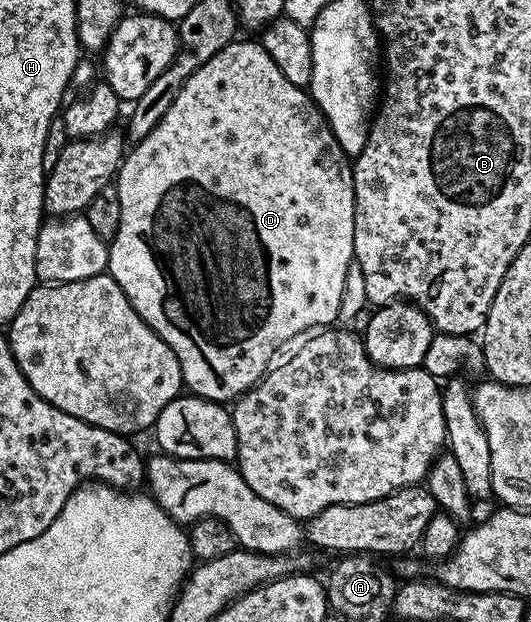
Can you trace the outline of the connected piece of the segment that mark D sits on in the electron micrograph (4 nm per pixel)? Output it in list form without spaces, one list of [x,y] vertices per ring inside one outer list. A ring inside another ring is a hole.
[[[233,39],[226,47],[222,47],[222,51],[218,51],[218,55],[214,55],[214,59],[210,59],[210,63],[202,63],[202,67],[198,67],[198,71],[194,71],[194,75],[190,75],[190,79],[186,79],[182,91],[178,91],[178,99],[174,99],[174,103],[170,103],[170,111],[166,111],[166,115],[162,115],[162,121],[150,131],[150,135],[146,135],[146,139],[135,142],[127,150],[124,160],[120,163],[119,174],[114,181],[118,191],[118,199],[122,203],[122,223],[118,223],[116,237],[108,245],[108,268],[106,270],[108,276],[116,280],[118,287],[122,287],[122,291],[130,299],[134,311],[138,311],[140,318],[167,343],[170,351],[174,351],[182,371],[183,388],[189,394],[204,397],[208,401],[219,401],[221,403],[235,402],[236,398],[242,396],[247,389],[251,389],[253,385],[258,384],[261,377],[268,372],[273,364],[272,356],[291,337],[296,337],[299,333],[304,332],[304,334],[307,334],[317,327],[331,326],[339,318],[342,287],[346,287],[346,271],[354,263],[354,211],[356,210],[356,196],[354,195],[354,179],[352,178],[353,162],[344,154],[342,147],[338,147],[338,139],[334,135],[334,131],[328,126],[328,120],[324,118],[324,113],[317,107],[311,96],[301,86],[290,83],[290,79],[286,79],[286,75],[282,75],[282,71],[278,71],[278,66],[274,64],[274,59],[270,59],[270,55],[266,55],[266,51],[259,43],[255,40],[240,40]]]

